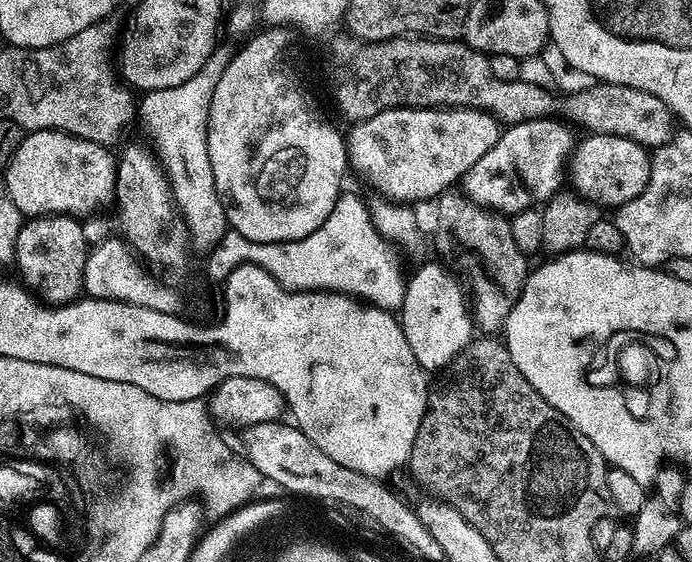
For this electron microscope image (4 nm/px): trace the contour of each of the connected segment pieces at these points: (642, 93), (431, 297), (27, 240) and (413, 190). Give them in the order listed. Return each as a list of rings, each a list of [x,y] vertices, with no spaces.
[[[592,82],[589,85],[589,88],[584,88],[581,92],[570,93],[561,102],[561,114],[559,113],[559,115],[569,125],[575,126],[577,129],[579,129],[578,127],[585,128],[583,131],[588,134],[625,136],[649,150],[659,148],[672,136],[673,114],[666,106],[666,102],[654,98],[654,94],[646,94],[646,90],[634,90],[630,86],[621,84]]]
[[[424,264],[413,276],[409,275],[404,289],[404,301],[398,313],[400,329],[404,331],[406,342],[410,342],[410,350],[414,350],[414,358],[418,358],[425,370],[439,370],[451,362],[472,339],[474,339],[474,321],[466,303],[466,292],[456,285],[450,273],[444,272],[440,264]]]
[[[37,216],[21,223],[16,243],[15,267],[20,267],[23,287],[45,305],[71,304],[84,292],[84,271],[90,249],[82,238],[82,223],[74,216]]]
[[[391,108],[382,114],[374,114],[374,118],[369,120],[361,120],[351,125],[352,133],[347,133],[346,143],[348,145],[348,163],[351,171],[357,172],[366,183],[372,187],[371,191],[377,196],[385,196],[387,200],[391,200],[397,204],[406,204],[409,206],[419,205],[419,200],[435,201],[453,186],[459,185],[463,181],[465,174],[470,170],[470,166],[474,166],[474,162],[478,162],[478,158],[482,158],[482,154],[486,154],[486,150],[490,150],[490,146],[494,146],[494,142],[498,142],[502,125],[490,114],[479,112],[473,108]]]

